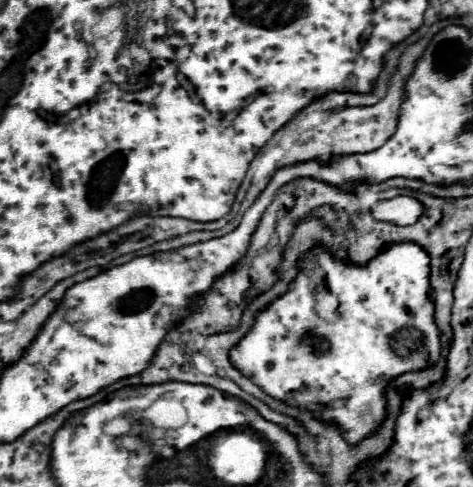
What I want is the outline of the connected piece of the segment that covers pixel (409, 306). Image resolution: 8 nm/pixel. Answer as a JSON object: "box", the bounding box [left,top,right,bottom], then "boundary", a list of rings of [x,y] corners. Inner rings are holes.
{"box":[230,242,440,446],"boundary":[[[392,242],[384,246],[370,262],[364,266],[354,264],[350,260],[336,260],[334,254],[324,250],[322,246],[312,248],[312,252],[304,254],[298,260],[298,274],[288,284],[288,290],[270,302],[266,308],[258,310],[254,316],[254,324],[250,332],[230,348],[230,362],[244,376],[248,376],[256,386],[260,386],[268,396],[282,400],[288,406],[298,406],[310,410],[320,422],[334,424],[342,438],[356,446],[364,438],[376,434],[376,428],[386,420],[386,394],[384,388],[406,372],[416,372],[428,366],[428,352],[440,352],[440,330],[434,318],[434,302],[430,298],[430,256],[416,242]],[[326,290],[338,298],[338,320],[326,322],[318,316],[316,294]],[[404,326],[414,326],[422,334],[426,334],[428,346],[422,352],[414,352],[414,356],[400,358],[392,350],[392,338],[396,330]],[[314,338],[326,338],[330,342],[328,352],[314,350]]]}

